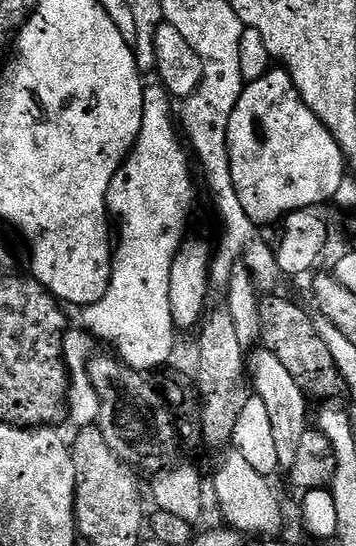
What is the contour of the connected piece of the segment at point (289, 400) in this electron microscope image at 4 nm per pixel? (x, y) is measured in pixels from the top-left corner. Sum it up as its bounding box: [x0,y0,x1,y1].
[250,349,310,469]

